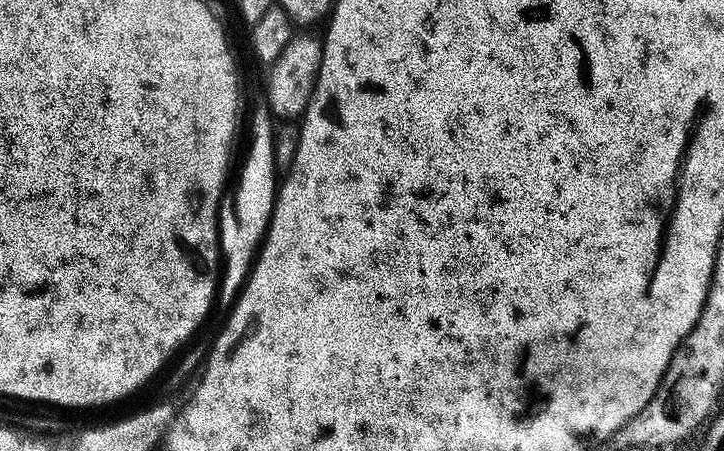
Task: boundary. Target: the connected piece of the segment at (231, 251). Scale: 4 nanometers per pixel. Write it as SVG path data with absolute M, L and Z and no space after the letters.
M260 96L254 104L250 118L250 144L238 178L238 190L234 200L234 226L228 217L220 220L220 250L222 275L218 286L219 301L233 303L247 281L259 246L267 233L278 191L278 169L273 156L276 122L267 97Z

